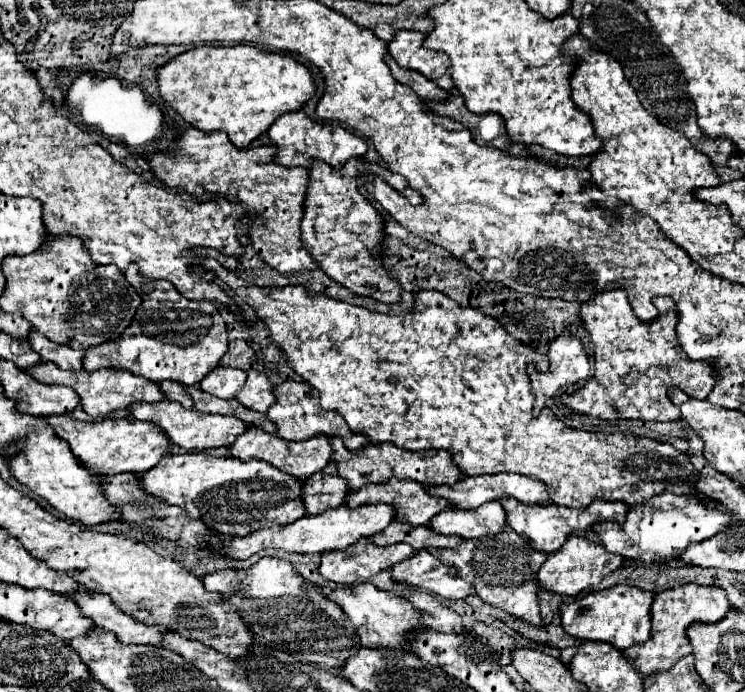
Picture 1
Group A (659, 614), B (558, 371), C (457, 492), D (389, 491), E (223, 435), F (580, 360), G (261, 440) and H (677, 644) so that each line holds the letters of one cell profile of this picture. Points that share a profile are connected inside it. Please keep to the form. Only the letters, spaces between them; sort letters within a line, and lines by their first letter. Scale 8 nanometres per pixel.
A H
B F
C
D
E
G

